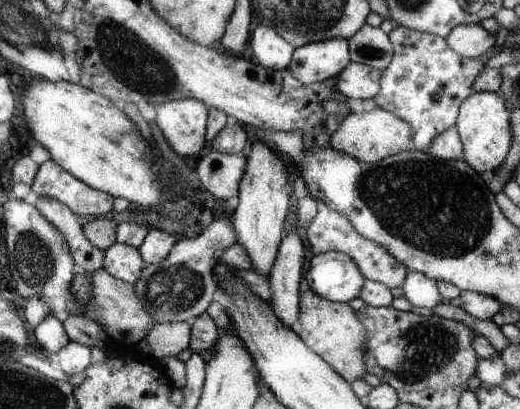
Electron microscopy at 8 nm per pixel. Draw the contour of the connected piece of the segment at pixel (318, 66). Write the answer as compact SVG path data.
M344 38L312 42L295 49L288 71L303 84L333 81L349 64L349 43Z

